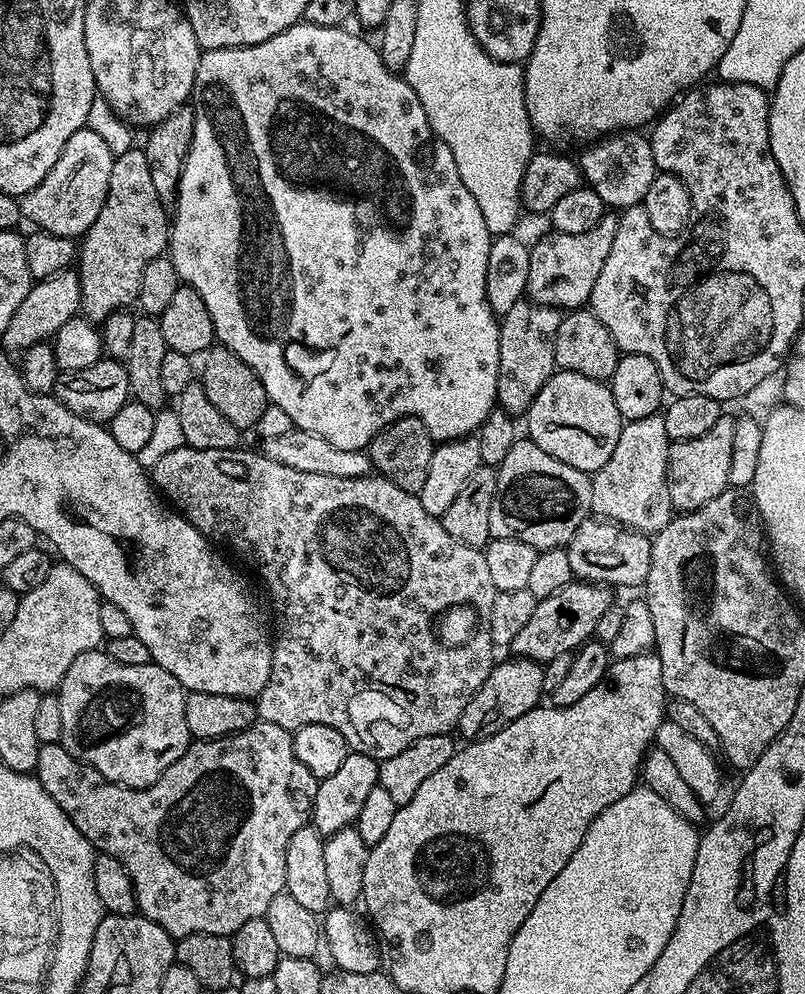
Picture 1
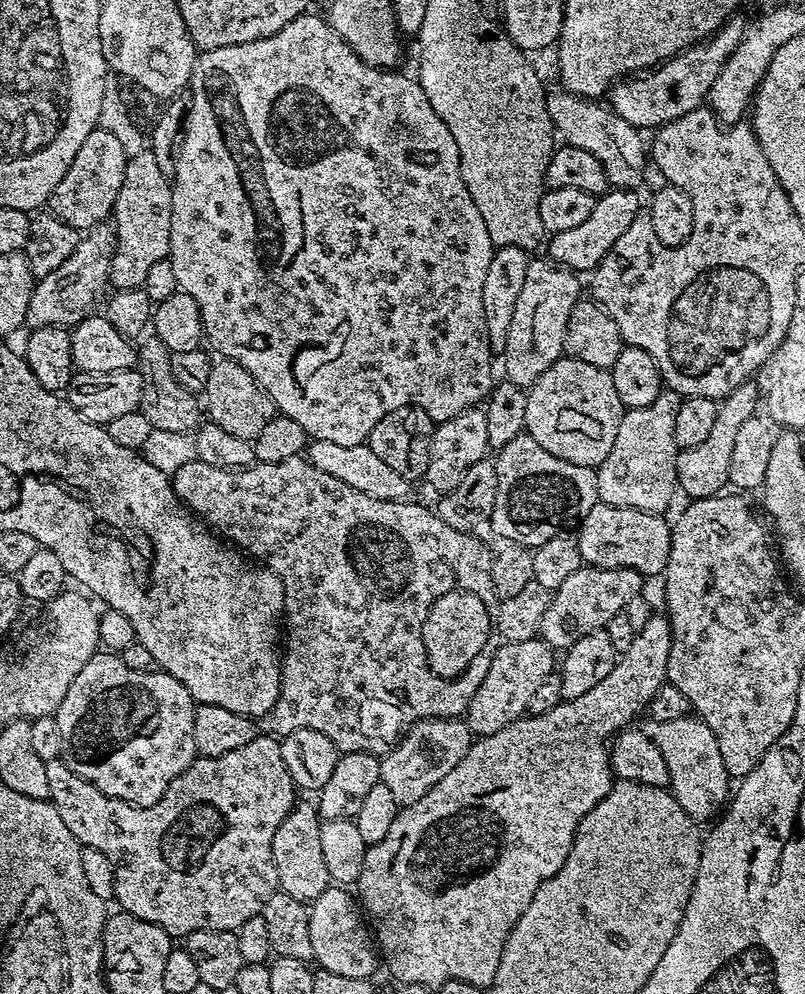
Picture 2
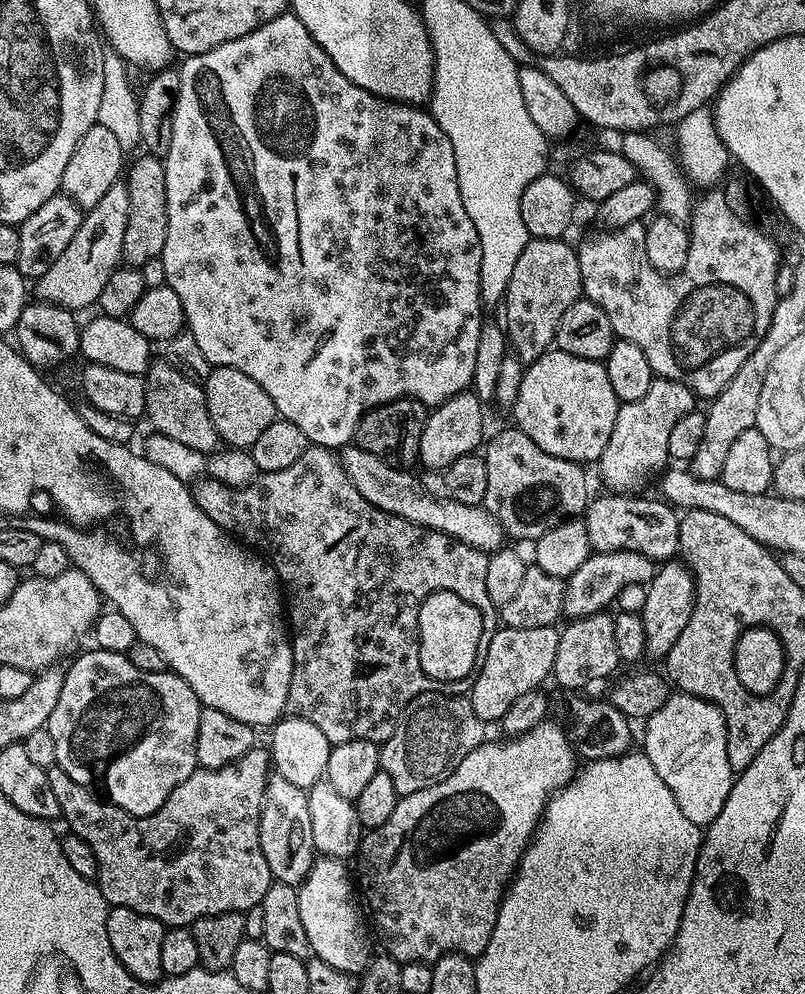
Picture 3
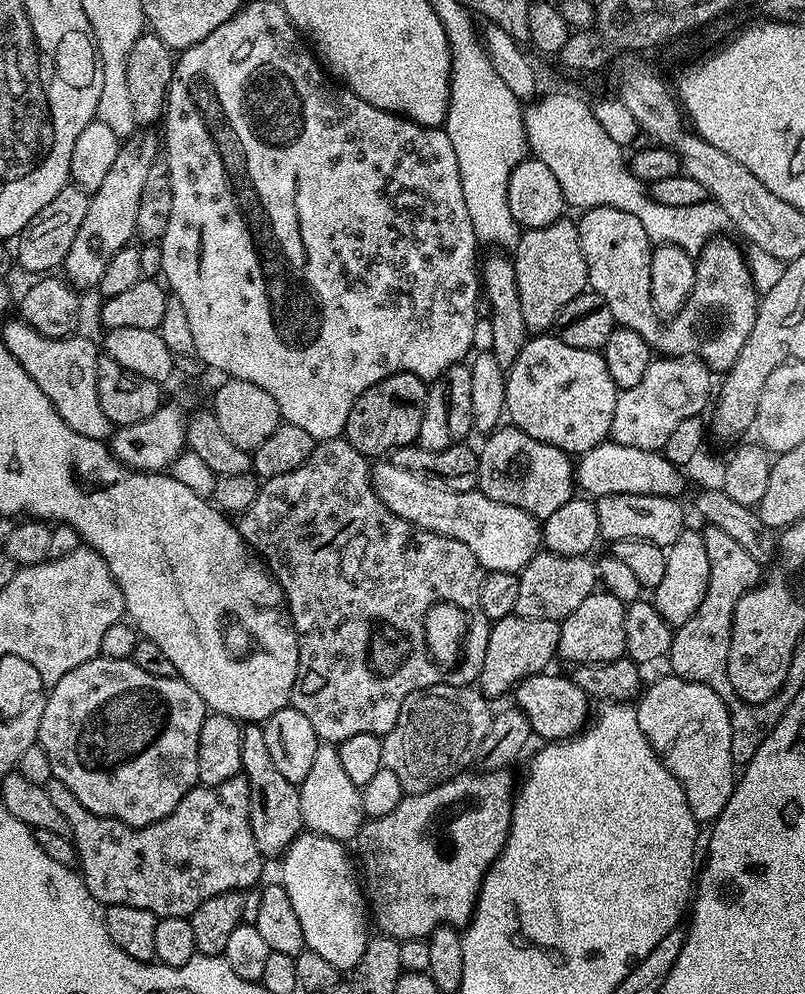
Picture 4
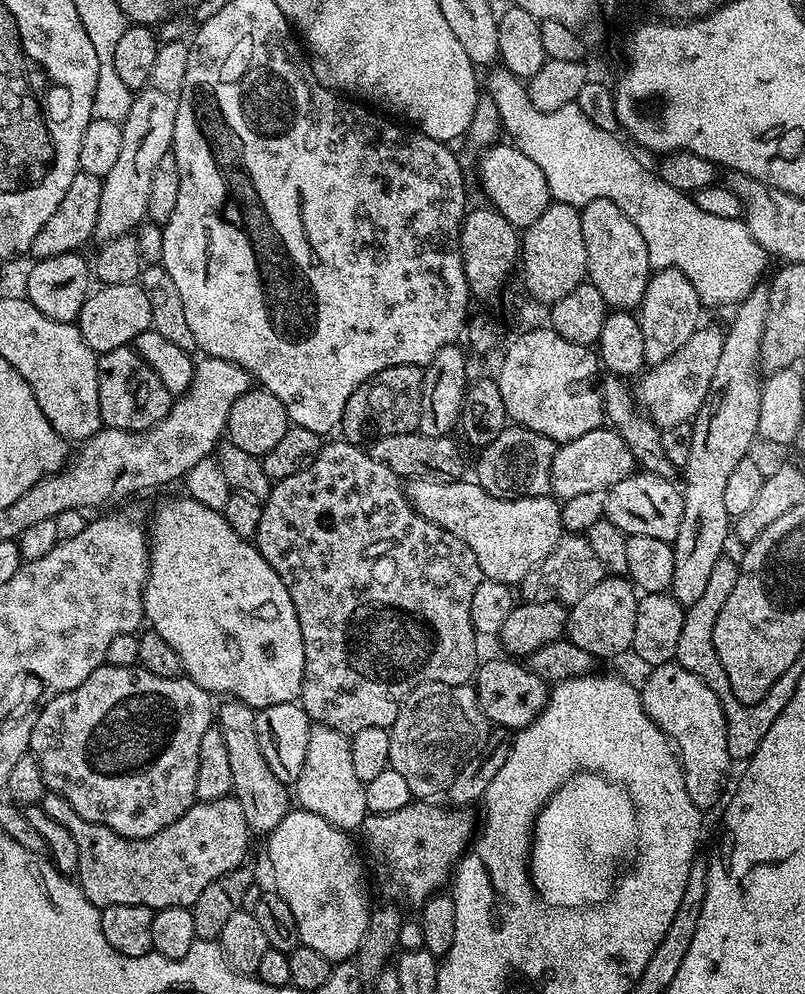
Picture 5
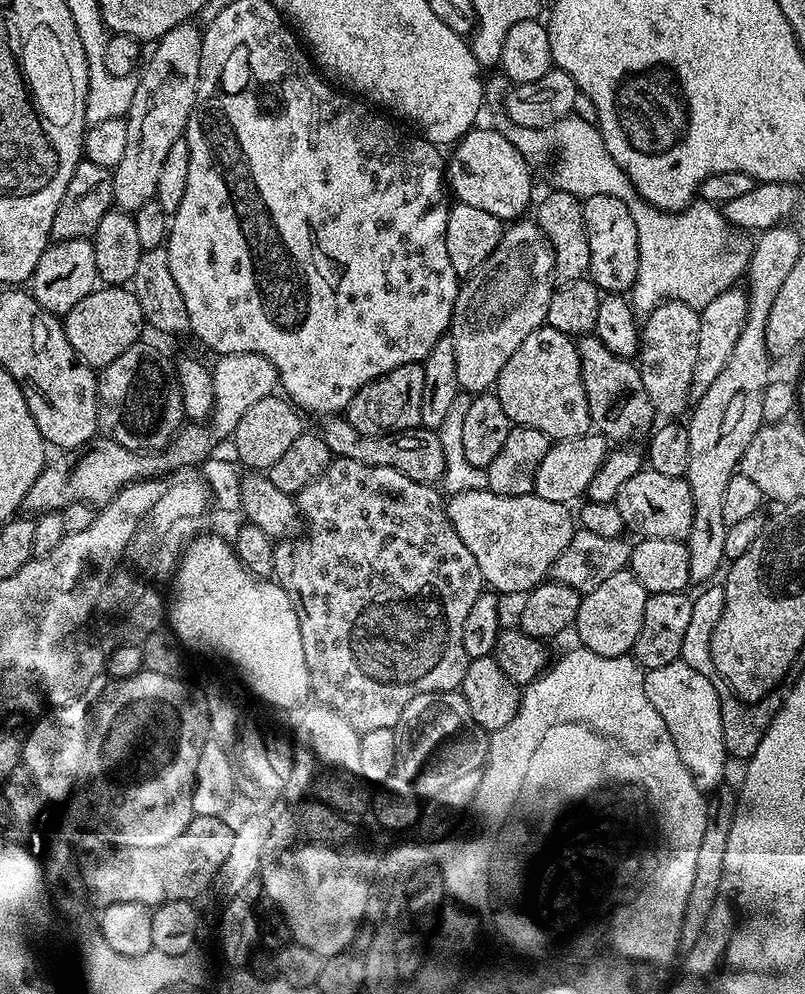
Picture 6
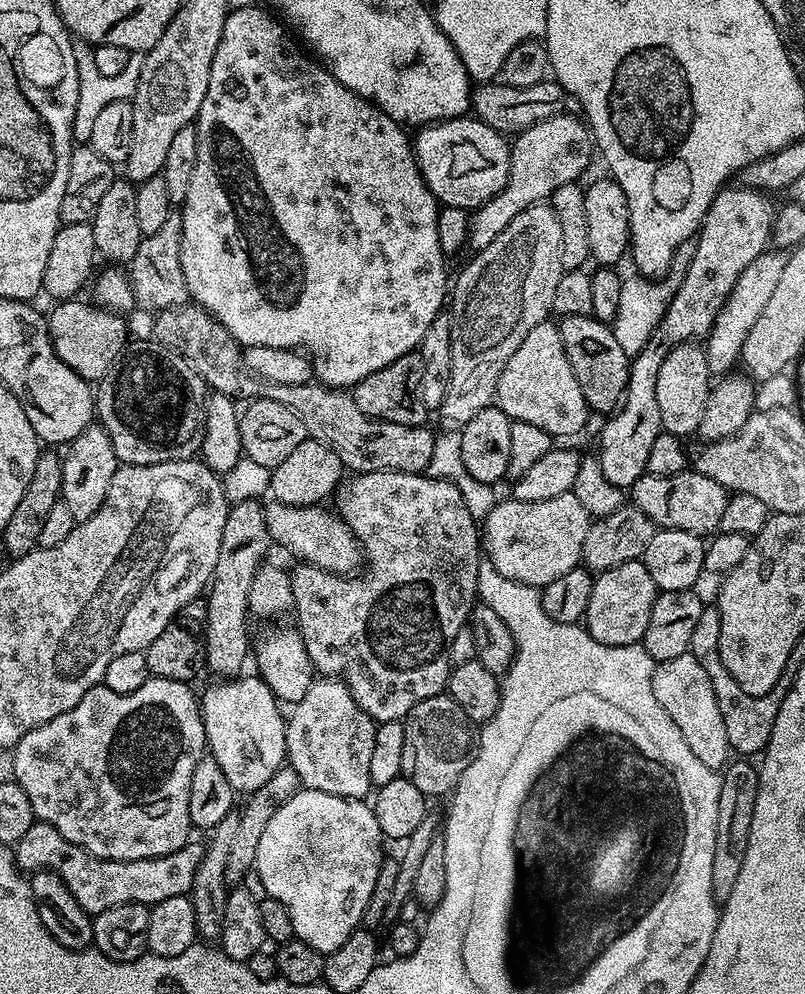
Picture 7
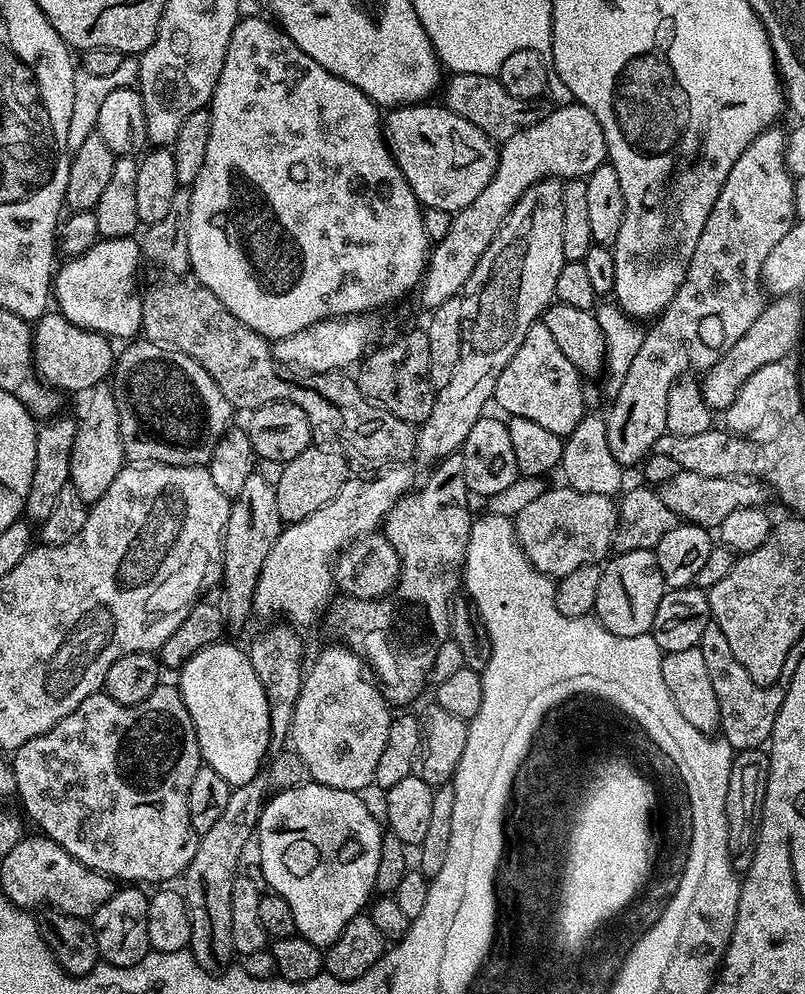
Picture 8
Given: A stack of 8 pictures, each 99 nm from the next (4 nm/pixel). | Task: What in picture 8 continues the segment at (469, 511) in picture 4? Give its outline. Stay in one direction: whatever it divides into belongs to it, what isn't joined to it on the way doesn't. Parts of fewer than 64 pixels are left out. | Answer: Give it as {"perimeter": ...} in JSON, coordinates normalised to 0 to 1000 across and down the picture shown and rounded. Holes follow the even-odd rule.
{"perimeter":[[[681,489],[640,519],[639,538],[656,564],[670,575],[694,581],[708,577],[708,573],[718,573],[718,569],[749,564],[761,554],[766,526],[768,507],[761,500],[723,497],[704,489]]]}

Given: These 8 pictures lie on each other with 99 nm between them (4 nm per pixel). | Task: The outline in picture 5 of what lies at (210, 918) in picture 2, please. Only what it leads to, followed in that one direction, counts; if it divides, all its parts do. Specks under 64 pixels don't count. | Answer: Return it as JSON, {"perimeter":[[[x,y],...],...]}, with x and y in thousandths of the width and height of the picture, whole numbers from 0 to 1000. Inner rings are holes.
{"perimeter":[[[56,796],[48,810],[57,815],[57,819],[62,819],[62,823],[87,835],[92,848],[97,850],[97,888],[107,903],[112,903],[114,910],[125,915],[143,909],[181,911],[190,915],[236,911],[246,907],[246,899],[251,899],[251,895],[256,895],[266,883],[276,883],[276,879],[299,872],[307,866],[303,864],[308,861],[311,838],[306,831],[306,819],[301,819],[301,811],[293,806],[292,800],[239,809],[226,823],[211,827],[211,831],[196,835],[196,839],[183,841],[180,845],[158,845],[137,835],[137,831],[102,823],[102,819],[92,816],[87,807],[82,807],[82,803],[71,797]]]}

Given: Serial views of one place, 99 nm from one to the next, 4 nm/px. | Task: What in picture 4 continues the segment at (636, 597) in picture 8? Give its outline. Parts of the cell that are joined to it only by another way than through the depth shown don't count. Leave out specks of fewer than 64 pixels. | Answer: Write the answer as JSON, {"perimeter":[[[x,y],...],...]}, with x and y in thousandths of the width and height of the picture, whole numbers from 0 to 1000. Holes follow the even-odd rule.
{"perimeter":[[[742,594],[730,599],[724,606],[708,618],[703,623],[694,625],[696,641],[691,655],[694,663],[698,665],[707,664],[707,669],[714,670],[720,668],[745,668],[758,667],[763,664],[771,663],[776,659],[775,651],[778,650],[778,622],[775,621],[776,608],[763,598],[749,594]]]}

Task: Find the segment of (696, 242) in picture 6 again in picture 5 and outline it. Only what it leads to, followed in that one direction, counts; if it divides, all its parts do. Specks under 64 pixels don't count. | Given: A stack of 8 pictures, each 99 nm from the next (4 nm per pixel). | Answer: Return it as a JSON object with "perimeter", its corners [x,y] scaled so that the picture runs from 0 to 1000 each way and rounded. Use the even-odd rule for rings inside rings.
{"perimeter":[[[616,66],[610,71],[612,72],[606,76],[604,93],[621,116],[625,136],[639,148],[648,151],[648,155],[653,155],[653,159],[662,161],[667,165],[668,171],[673,171],[675,177],[678,178],[678,187],[689,204],[719,206],[727,197],[730,201],[753,199],[758,203],[763,203],[763,207],[768,207],[768,211],[773,211],[775,220],[781,221],[790,229],[799,257],[806,267],[811,271],[841,270],[847,272],[847,276],[852,276],[852,280],[857,280],[857,284],[865,290],[871,307],[906,306],[906,308],[913,308],[925,302],[935,290],[940,289],[943,282],[939,281],[948,276],[949,269],[957,265],[957,259],[949,253],[949,248],[934,238],[929,226],[923,220],[908,221],[907,219],[892,219],[887,215],[877,215],[877,211],[868,209],[856,194],[837,191],[837,187],[829,185],[811,170],[809,173],[789,157],[791,154],[765,133],[754,133],[740,127],[716,104],[698,107],[696,111],[675,113],[658,103],[655,88],[642,76],[634,74],[634,70]]]}

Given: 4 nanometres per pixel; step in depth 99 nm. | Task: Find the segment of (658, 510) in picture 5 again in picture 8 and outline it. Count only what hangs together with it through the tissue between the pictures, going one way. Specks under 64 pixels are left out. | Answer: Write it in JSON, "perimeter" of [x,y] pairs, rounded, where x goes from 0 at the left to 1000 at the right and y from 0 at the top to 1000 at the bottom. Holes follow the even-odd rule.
{"perimeter":[[[846,473],[842,477],[837,477],[837,481],[832,481],[832,485],[819,488],[817,494],[822,505],[827,505],[827,509],[832,509],[832,513],[837,513],[837,517],[846,524],[870,527],[873,531],[889,533],[897,525],[902,525],[902,521],[911,513],[948,508],[952,491],[945,484],[938,481],[907,479],[882,481]]]}

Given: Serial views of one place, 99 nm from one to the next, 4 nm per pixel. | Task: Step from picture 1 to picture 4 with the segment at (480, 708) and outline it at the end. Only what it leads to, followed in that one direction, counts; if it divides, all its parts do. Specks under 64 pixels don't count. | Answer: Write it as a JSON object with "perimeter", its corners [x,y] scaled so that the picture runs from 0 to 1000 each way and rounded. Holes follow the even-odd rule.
{"perimeter":[[[637,618],[615,625],[607,631],[605,641],[604,662],[599,666],[594,691],[602,700],[615,702],[625,696],[635,697],[642,688],[653,682],[667,680],[682,671],[681,667],[686,663],[692,663],[696,630],[689,624],[648,622]]]}

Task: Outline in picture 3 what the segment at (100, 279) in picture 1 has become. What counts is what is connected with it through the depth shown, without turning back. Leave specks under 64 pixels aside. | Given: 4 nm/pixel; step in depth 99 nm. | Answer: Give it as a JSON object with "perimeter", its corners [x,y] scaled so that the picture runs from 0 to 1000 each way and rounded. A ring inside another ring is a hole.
{"perimeter":[[[178,155],[169,162],[163,162],[161,172],[157,177],[159,194],[161,195],[161,215],[157,223],[157,239],[152,243],[154,253],[152,262],[159,268],[176,268],[193,258],[202,259],[206,247],[206,227],[209,212],[206,211],[206,175],[204,162],[198,157]]]}

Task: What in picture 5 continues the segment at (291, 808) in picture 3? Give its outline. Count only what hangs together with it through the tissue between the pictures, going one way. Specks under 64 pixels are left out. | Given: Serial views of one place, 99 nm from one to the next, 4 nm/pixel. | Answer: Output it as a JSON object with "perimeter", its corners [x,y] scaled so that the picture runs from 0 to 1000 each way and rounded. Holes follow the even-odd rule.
{"perimeter":[[[287,702],[280,703],[277,707],[275,712],[272,709],[267,713],[266,728],[272,732],[281,745],[281,755],[284,756],[288,796],[293,806],[301,811],[301,819],[306,819],[309,838],[318,840],[319,837],[328,843],[343,834],[360,816],[360,793],[349,787],[340,775],[335,775],[330,759],[325,759],[325,751],[320,747],[319,713]]]}

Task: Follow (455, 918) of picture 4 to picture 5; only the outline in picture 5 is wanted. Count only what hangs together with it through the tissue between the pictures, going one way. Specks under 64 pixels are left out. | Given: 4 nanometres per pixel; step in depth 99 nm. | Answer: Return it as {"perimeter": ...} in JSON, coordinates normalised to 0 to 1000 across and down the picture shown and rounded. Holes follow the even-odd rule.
{"perimeter":[[[513,807],[489,815],[489,819],[460,819],[445,834],[446,840],[452,840],[450,853],[456,864],[460,869],[462,864],[468,879],[477,884],[478,895],[488,897],[498,910],[525,910],[533,901],[550,894],[547,892],[563,884],[571,862],[581,856],[593,836],[593,822],[590,825],[580,812],[542,808],[547,807]]]}

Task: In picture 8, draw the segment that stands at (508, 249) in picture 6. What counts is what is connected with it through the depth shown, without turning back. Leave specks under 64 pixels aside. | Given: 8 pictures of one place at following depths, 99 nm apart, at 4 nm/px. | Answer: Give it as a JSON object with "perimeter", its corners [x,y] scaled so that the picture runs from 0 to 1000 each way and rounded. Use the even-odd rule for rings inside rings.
{"perimeter":[[[689,179],[670,181],[667,185],[658,187],[658,191],[653,191],[653,195],[648,195],[648,199],[639,207],[639,211],[629,219],[626,226],[619,231],[614,243],[609,243],[604,256],[599,256],[594,268],[589,268],[589,276],[584,276],[584,280],[579,284],[576,293],[571,298],[571,303],[574,304],[574,356],[569,356],[569,372],[564,372],[564,380],[559,380],[559,384],[554,384],[554,388],[543,393],[539,412],[534,412],[534,421],[529,421],[529,425],[520,428],[517,436],[516,462],[518,464],[523,463],[524,466],[537,469],[548,463],[553,463],[555,459],[570,456],[575,452],[579,445],[579,437],[584,437],[584,433],[589,430],[589,425],[594,425],[598,419],[602,418],[605,410],[601,409],[609,406],[609,403],[615,399],[616,389],[619,388],[619,376],[624,376],[624,372],[629,372],[629,364],[634,364],[634,360],[639,360],[643,348],[648,348],[648,340],[653,340],[653,332],[658,332],[658,328],[667,325],[676,313],[687,305],[691,296],[691,285],[693,284],[693,272],[698,272],[698,268],[703,265],[701,253],[698,252],[699,190],[699,184]]]}

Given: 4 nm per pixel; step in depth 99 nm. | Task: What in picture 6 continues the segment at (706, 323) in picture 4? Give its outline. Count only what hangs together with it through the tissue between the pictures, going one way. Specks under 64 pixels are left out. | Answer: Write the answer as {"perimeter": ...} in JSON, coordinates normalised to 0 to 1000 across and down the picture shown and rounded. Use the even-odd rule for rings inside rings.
{"perimeter":[[[734,194],[724,202],[725,230],[733,243],[733,268],[730,274],[740,289],[752,295],[779,295],[790,283],[795,257],[793,256],[793,227],[788,227],[788,219],[783,219],[783,211],[775,201],[748,195]]]}

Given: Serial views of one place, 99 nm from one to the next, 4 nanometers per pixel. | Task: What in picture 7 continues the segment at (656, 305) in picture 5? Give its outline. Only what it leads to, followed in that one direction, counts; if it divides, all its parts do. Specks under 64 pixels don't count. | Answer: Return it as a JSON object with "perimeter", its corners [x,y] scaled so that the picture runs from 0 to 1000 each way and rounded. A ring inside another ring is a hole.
{"perimeter":[[[851,344],[830,351],[817,372],[815,399],[821,432],[846,441],[868,436],[872,416],[877,412],[880,395],[887,386],[887,375],[880,371],[876,351],[865,344]]]}

